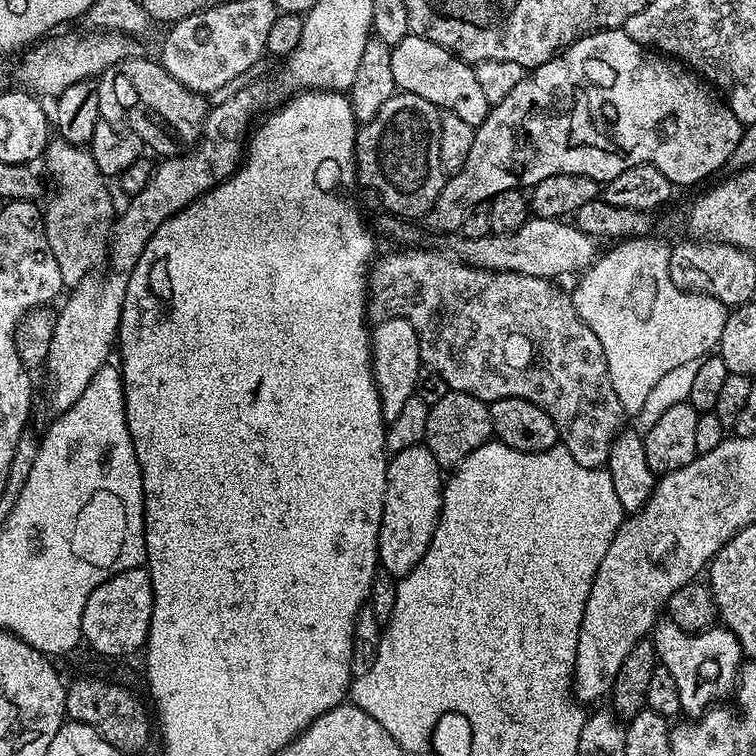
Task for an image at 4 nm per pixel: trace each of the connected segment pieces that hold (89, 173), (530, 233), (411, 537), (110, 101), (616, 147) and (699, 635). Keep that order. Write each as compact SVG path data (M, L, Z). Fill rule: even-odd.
M59 138L49 139L42 164L48 167L56 183L56 193L42 212L46 238L50 242L50 250L54 250L54 258L58 258L58 270L62 270L64 285L82 284L89 274L95 273L92 272L95 268L105 267L118 208L112 205L112 196L108 193L109 181L100 173L98 166L94 166L94 158L87 147Z
M532 216L510 234L493 232L492 235L477 240L453 240L456 241L453 242L451 251L465 264L473 264L475 268L485 268L491 272L517 272L523 276L557 278L567 272L580 274L591 268L598 258L597 237L587 236L576 228L575 223L541 216Z
M415 444L401 452L391 453L386 470L384 513L380 523L379 567L395 578L406 575L426 554L430 538L438 526L442 510L445 481L440 480L440 463L423 444Z
M137 54L126 60L119 60L101 72L98 86L98 110L101 120L116 124L128 111L127 127L138 138L142 138L145 149L157 152L157 157L180 156L196 146L208 114L209 101L201 93L191 92L182 82L165 70L155 59L143 60Z
M605 28L598 32L589 32L567 48L557 51L556 55L545 64L531 69L530 74L525 75L524 80L518 82L518 86L514 86L510 94L506 94L506 98L502 98L502 102L491 105L488 109L488 117L481 124L475 125L474 143L470 145L466 166L462 166L462 170L451 173L450 183L454 186L498 186L500 192L511 188L528 190L533 184L542 182L542 178L550 178L554 174L574 174L597 182L607 182L618 178L622 170L630 170L630 166L649 164L662 170L662 174L666 174L666 178L670 178L674 186L696 184L699 180L714 175L723 164L727 165L731 161L744 129L745 125L741 124L739 118L729 110L727 103L699 75L693 74L683 63L634 42L634 38L630 38L619 28Z
M661 619L650 633L656 647L659 667L670 670L678 685L680 710L685 717L703 716L709 708L719 705L733 695L742 667L742 653L736 635L723 626L713 626L704 632L687 632L674 621Z

